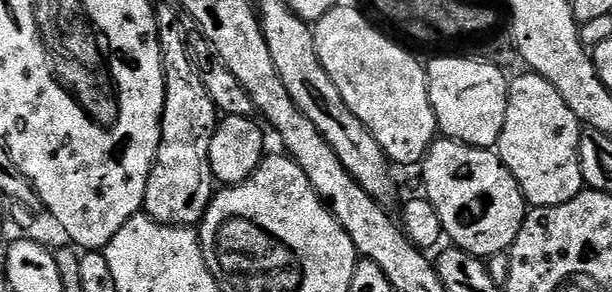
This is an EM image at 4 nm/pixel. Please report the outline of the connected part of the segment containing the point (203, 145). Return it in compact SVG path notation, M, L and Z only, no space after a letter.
M162 27L161 65L165 71L165 105L161 115L161 145L157 151L155 162L151 166L151 174L147 178L147 190L143 205L144 215L155 222L175 226L176 228L193 228L200 225L207 214L207 206L213 201L215 181L211 170L211 138L219 123L219 113L211 102L211 94L207 94L207 86L197 76L194 61L189 60L189 52L185 49L185 40L173 28Z

